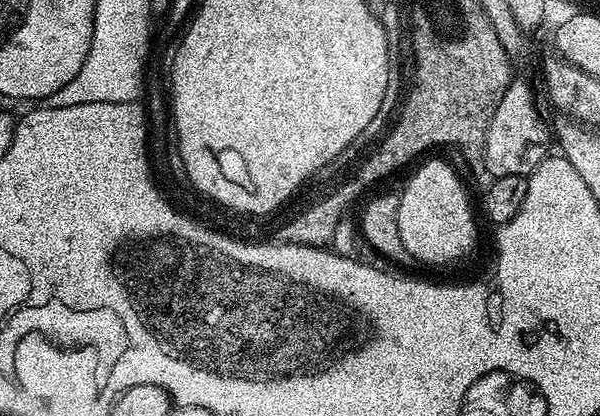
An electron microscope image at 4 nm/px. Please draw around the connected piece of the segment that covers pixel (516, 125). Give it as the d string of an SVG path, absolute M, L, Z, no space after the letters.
M519 78L512 79L501 102L497 102L497 110L493 110L493 118L485 134L483 161L487 167L487 176L530 176L533 170L537 170L539 163L547 159L547 143L550 145L552 140L552 129L543 121L530 86Z

